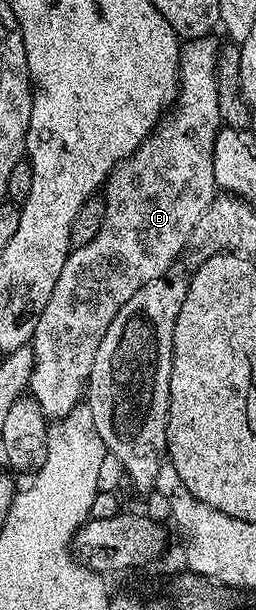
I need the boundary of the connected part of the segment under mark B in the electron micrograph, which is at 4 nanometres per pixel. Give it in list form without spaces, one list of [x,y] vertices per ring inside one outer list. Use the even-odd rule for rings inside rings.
[[[204,35],[188,40],[182,46],[177,97],[173,106],[164,112],[161,122],[143,141],[143,145],[139,145],[131,157],[114,165],[103,188],[103,226],[99,233],[95,233],[95,241],[70,250],[63,265],[63,273],[59,273],[59,281],[55,281],[51,301],[47,301],[47,309],[43,309],[31,340],[33,372],[29,391],[33,399],[39,401],[39,409],[45,414],[46,420],[62,419],[82,402],[91,365],[95,365],[95,352],[99,350],[99,341],[103,341],[103,333],[107,333],[107,325],[115,321],[115,313],[119,313],[119,309],[123,309],[123,305],[127,305],[127,301],[131,301],[131,297],[135,297],[135,293],[139,293],[147,281],[164,279],[170,274],[172,267],[169,266],[182,258],[189,244],[195,221],[207,213],[207,205],[211,205],[211,201],[219,194],[213,154],[217,132],[223,124],[219,113],[217,84],[219,43],[215,40],[213,35]]]

